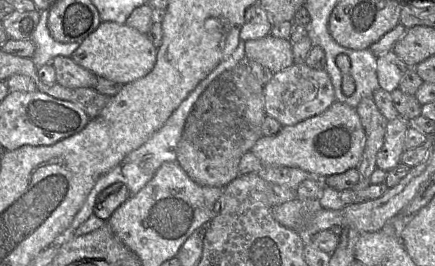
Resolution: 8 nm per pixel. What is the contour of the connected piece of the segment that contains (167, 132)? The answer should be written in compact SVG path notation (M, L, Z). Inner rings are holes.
M240 40L237 48L231 53L231 55L222 60L203 80L197 84L194 90L189 93L186 99L183 100L178 108L171 114L164 125L157 132L155 132L147 142L145 142L138 149L130 152L119 165L112 168L96 181L83 206L75 215L69 228L54 241L53 245L61 246L70 238L72 238L74 231L93 214L97 196L104 189L115 183L122 183L126 185L132 196L137 194L153 178L156 171L161 167L162 164L166 162L177 161L177 146L182 137L187 118L197 99L208 87L208 85L213 82L220 74L234 68L243 61L245 61L245 41Z

